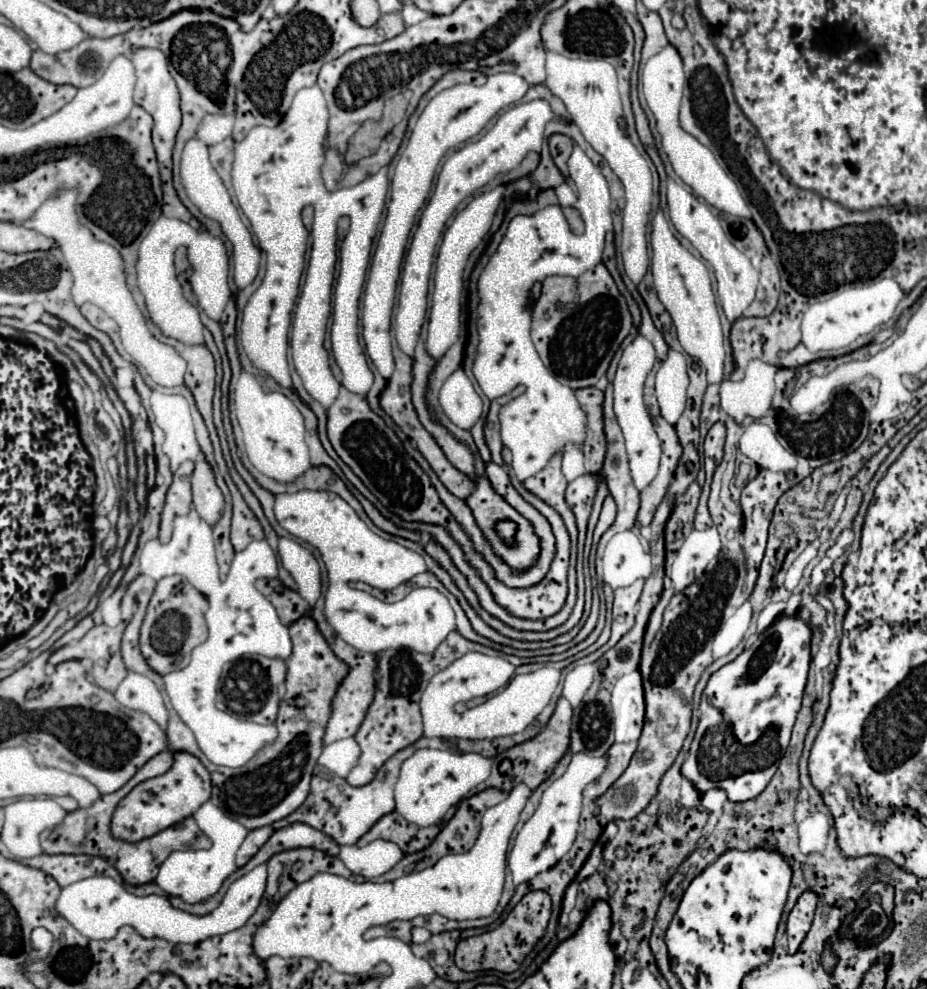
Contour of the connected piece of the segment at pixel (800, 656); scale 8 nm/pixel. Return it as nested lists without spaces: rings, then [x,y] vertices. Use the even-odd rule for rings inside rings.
[[[798,614],[780,616],[772,626],[768,626],[756,642],[746,648],[736,660],[714,672],[702,692],[700,700],[700,722],[690,746],[690,754],[682,766],[682,774],[694,782],[700,792],[710,788],[722,788],[728,792],[728,800],[746,802],[756,798],[774,776],[780,758],[784,756],[796,714],[802,704],[802,694],[806,686],[808,666],[810,666],[810,640],[812,628]]]

